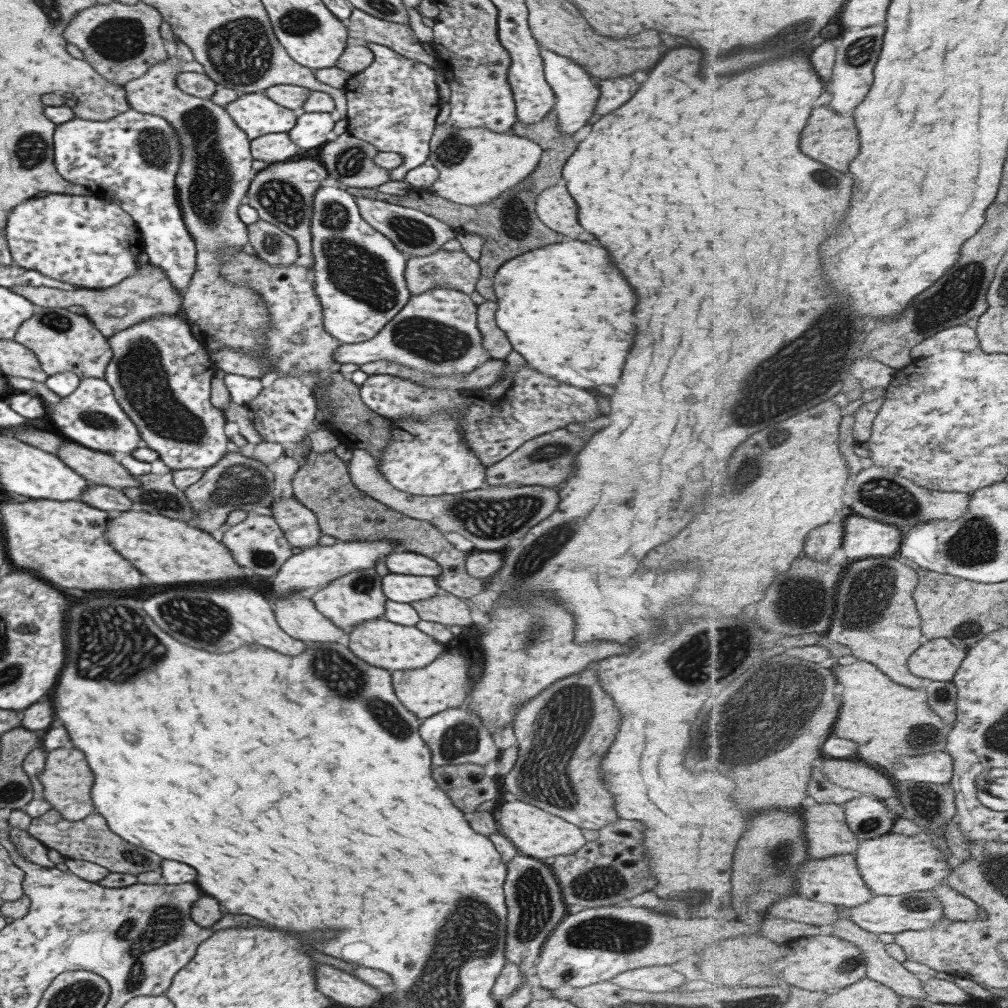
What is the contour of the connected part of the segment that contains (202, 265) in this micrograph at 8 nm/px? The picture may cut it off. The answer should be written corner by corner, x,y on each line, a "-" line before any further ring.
168,57
166,60
151,66
150,69
146,72
146,74
140,76
140,78
136,78
131,82
128,82
124,89
126,90
126,99
129,103
129,106
134,111
142,114
150,114
150,115
157,115
158,117
165,118
172,126
174,131
176,131
176,135
178,135
178,141
180,141
180,145
182,145
182,158
180,161
180,166
178,172
175,176
175,183
177,188
177,197
178,202
182,214
182,219
188,232
190,232
190,236
192,236
193,241
195,242
195,249
196,249
196,270
193,274
193,277
190,279
188,288
185,290
183,294
183,309
185,310
185,319
189,322
190,330
192,334
198,339
198,342
201,342
201,346
206,350
206,353
214,354
218,353
222,347
226,347
226,349
234,349
234,351
242,351
242,353
264,353
264,349
266,346
263,345
265,342
265,332
269,331
269,324
271,324
271,314
269,313
268,307
266,303
263,301
263,298
258,294
255,293
255,290
248,285
235,285
230,281
227,281
221,275
221,256
219,255
219,250
221,248
229,248
229,250
244,250
245,252
251,253
253,252
250,248
249,238
248,238
248,231
247,231
247,224
244,224
238,218
238,207
244,204
245,196
247,195
250,183
252,179
255,177
254,170
252,169
252,161
255,159
252,156
250,150
250,140
248,140
247,135
244,131
238,128
238,125
232,120
232,117
228,115
228,112
225,110
224,107
220,107
211,101
208,101
206,98
197,98
194,96
190,96
190,94
186,94
182,92
182,90
176,87
176,75
182,74
180,70
180,60
176,57

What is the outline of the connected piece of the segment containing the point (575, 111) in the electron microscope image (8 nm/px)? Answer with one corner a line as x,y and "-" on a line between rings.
540,46
546,83
555,94
554,112
559,122
558,132
562,136
574,136
586,124
595,120
596,104
600,100
600,88
592,84
592,76
588,75
579,64
560,54

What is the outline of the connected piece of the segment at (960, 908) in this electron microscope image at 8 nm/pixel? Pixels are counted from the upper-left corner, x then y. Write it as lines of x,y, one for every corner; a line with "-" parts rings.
948,882
932,890
945,906
948,919
968,922
969,920
980,920
983,906
974,899
958,892

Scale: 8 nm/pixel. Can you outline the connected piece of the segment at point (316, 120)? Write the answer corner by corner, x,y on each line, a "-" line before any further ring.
300,112
288,138
303,150
320,149
328,143
328,133
335,124
333,117
333,114
324,112

